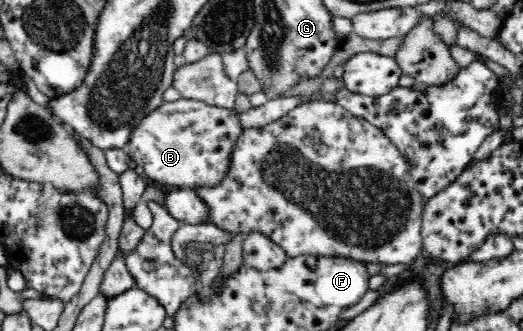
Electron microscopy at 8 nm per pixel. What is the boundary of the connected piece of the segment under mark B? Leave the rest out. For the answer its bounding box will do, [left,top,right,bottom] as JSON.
[127,98,243,190]

